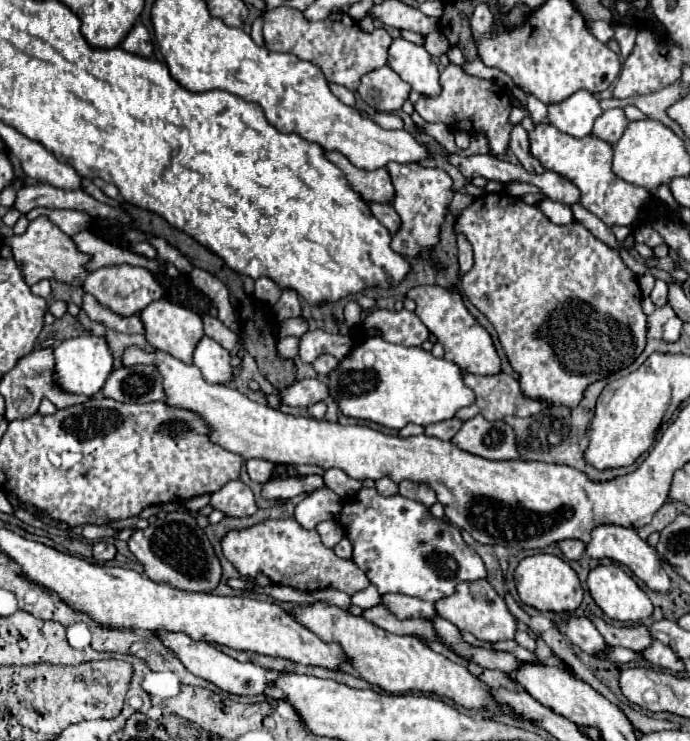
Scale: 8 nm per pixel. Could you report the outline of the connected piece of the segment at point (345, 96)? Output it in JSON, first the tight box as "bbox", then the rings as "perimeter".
{"bbox":[330,82,354,106],"perimeter":[[[330,82],[330,90],[332,90],[332,94],[334,94],[338,100],[342,100],[342,102],[348,104],[348,106],[354,106],[354,94],[352,94],[348,88]]]}

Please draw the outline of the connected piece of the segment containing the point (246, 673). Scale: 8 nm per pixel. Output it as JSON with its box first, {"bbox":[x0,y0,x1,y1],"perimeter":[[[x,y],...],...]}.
{"bbox":[154,630,270,696],"perimeter":[[[158,630],[154,632],[154,636],[170,650],[174,650],[174,654],[178,656],[178,660],[194,674],[200,676],[212,684],[216,684],[220,690],[226,690],[230,694],[238,694],[238,696],[246,696],[246,694],[262,694],[264,686],[270,684],[270,674],[268,670],[252,664],[252,662],[238,662],[230,656],[226,656],[224,652],[220,652],[216,646],[208,644],[208,642],[196,642],[190,636],[186,636],[184,632],[168,632],[168,630]]]}

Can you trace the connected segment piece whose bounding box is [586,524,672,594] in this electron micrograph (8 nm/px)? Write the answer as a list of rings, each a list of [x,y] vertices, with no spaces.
[[[606,524],[606,526],[594,528],[594,530],[592,530],[592,542],[588,544],[586,554],[588,554],[590,558],[598,558],[598,560],[608,558],[608,560],[612,560],[612,562],[616,560],[618,564],[626,564],[626,566],[632,570],[632,574],[634,574],[636,578],[640,578],[640,580],[642,580],[650,590],[654,590],[654,592],[666,594],[666,592],[670,592],[670,588],[672,588],[672,582],[670,582],[668,574],[664,572],[656,550],[654,550],[652,546],[648,546],[648,542],[644,542],[644,540],[638,536],[638,532],[632,530],[632,528],[614,526],[614,524]]]

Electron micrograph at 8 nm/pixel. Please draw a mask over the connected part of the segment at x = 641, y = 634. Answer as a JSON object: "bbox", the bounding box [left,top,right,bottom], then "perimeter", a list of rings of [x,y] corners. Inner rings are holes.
{"bbox":[590,618,654,650],"perimeter":[[[590,618],[596,626],[598,632],[606,638],[606,642],[610,646],[624,646],[624,648],[632,648],[632,650],[646,650],[654,638],[650,634],[650,628],[644,624],[638,626],[612,626],[608,622],[604,622],[602,618]]]}

